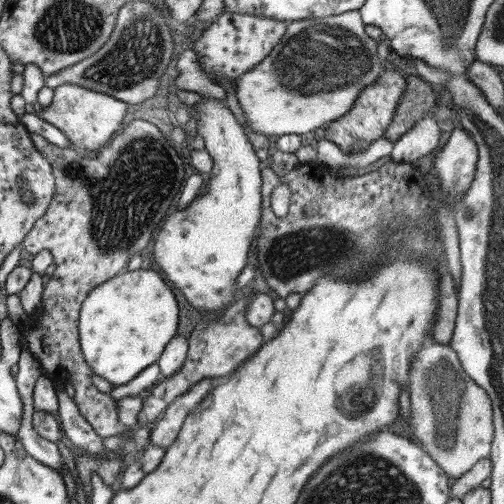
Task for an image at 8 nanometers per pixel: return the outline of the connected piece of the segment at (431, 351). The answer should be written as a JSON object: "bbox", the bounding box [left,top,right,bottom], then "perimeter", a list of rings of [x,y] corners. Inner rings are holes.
{"bbox":[409,343,493,479],"perimeter":[[[433,343],[427,348],[417,350],[415,362],[409,366],[409,402],[413,412],[413,432],[417,445],[421,447],[446,474],[457,479],[461,473],[467,472],[471,466],[490,453],[493,434],[493,421],[491,421],[491,401],[487,392],[475,381],[471,380],[461,368],[455,351],[446,343]]]}

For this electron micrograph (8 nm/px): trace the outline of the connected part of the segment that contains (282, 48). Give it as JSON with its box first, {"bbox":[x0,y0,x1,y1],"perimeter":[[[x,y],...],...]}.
{"bbox":[233,10,386,138],"perimeter":[[[358,10],[287,22],[283,36],[271,52],[233,82],[237,104],[247,126],[253,132],[270,138],[285,134],[307,134],[347,113],[359,91],[373,83],[386,66],[377,58],[377,43],[365,34],[364,27]]]}

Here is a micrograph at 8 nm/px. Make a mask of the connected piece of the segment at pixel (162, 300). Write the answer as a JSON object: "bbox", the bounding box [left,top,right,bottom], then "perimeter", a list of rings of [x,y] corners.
{"bbox":[77,268,178,387],"perimeter":[[[150,268],[113,276],[95,285],[80,305],[77,332],[81,354],[93,374],[113,387],[127,384],[141,370],[157,362],[177,329],[178,309],[173,293]]]}

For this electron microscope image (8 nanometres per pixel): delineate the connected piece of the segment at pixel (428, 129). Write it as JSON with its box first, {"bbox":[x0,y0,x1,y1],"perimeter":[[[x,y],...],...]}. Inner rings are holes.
{"bbox":[390,111,439,163],"perimeter":[[[433,111],[421,115],[415,125],[403,133],[394,143],[390,158],[393,161],[410,163],[433,150],[437,150],[439,127]]]}

